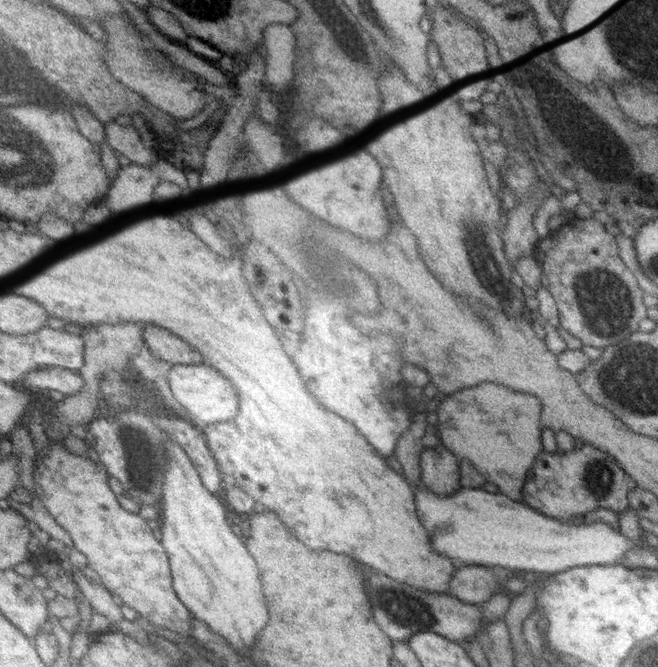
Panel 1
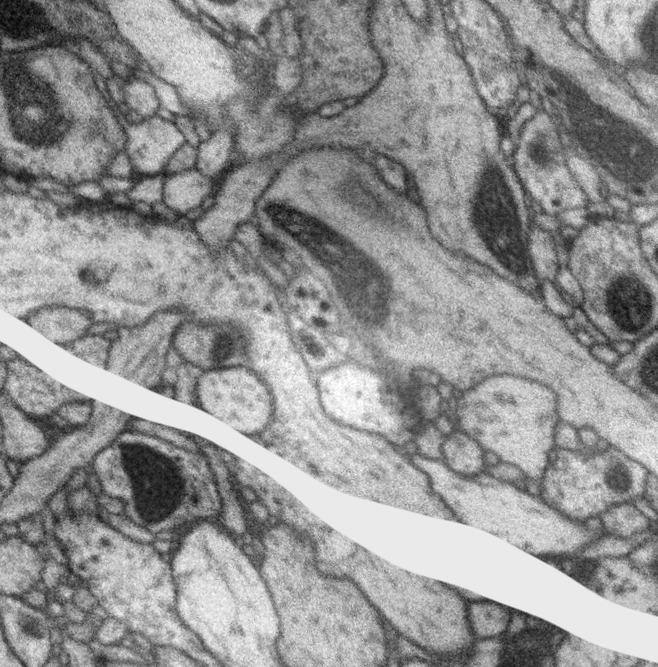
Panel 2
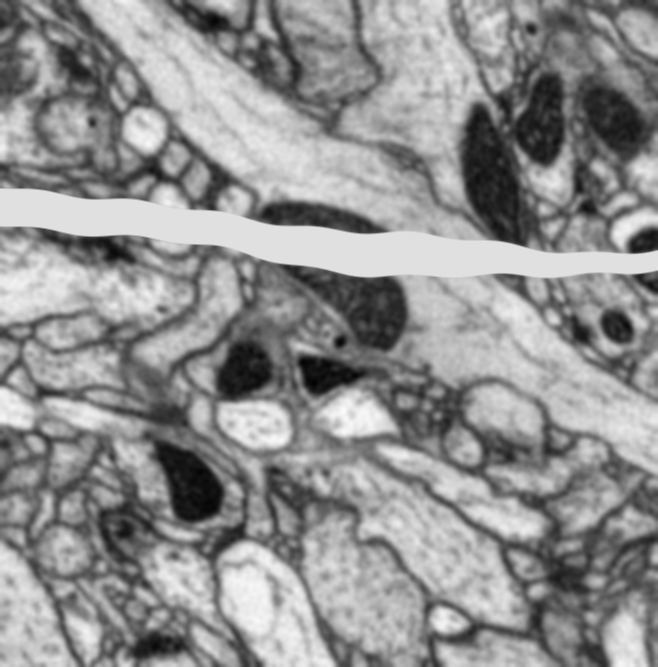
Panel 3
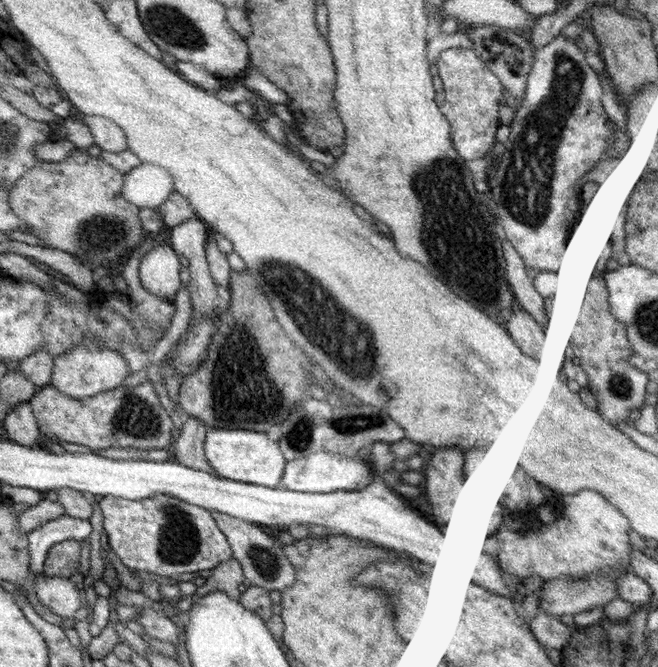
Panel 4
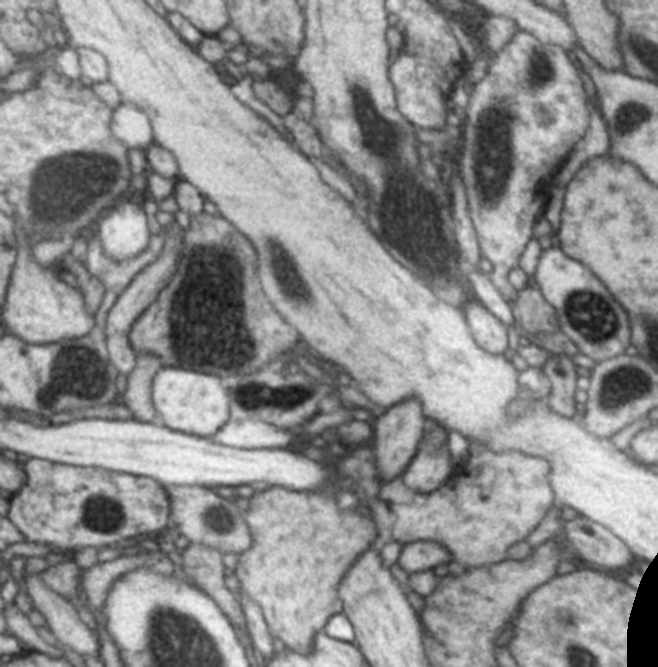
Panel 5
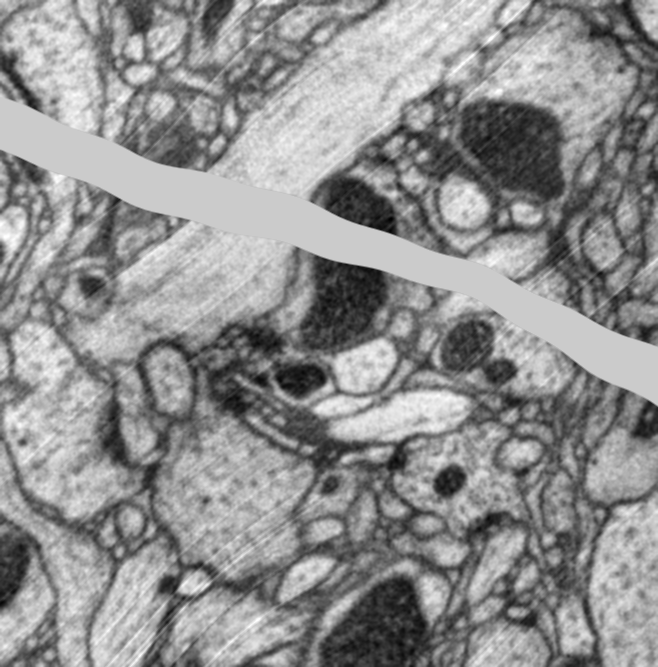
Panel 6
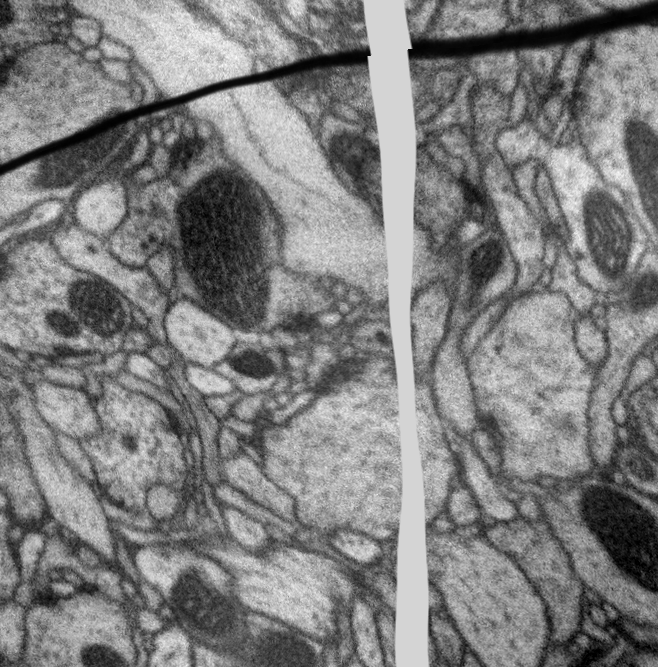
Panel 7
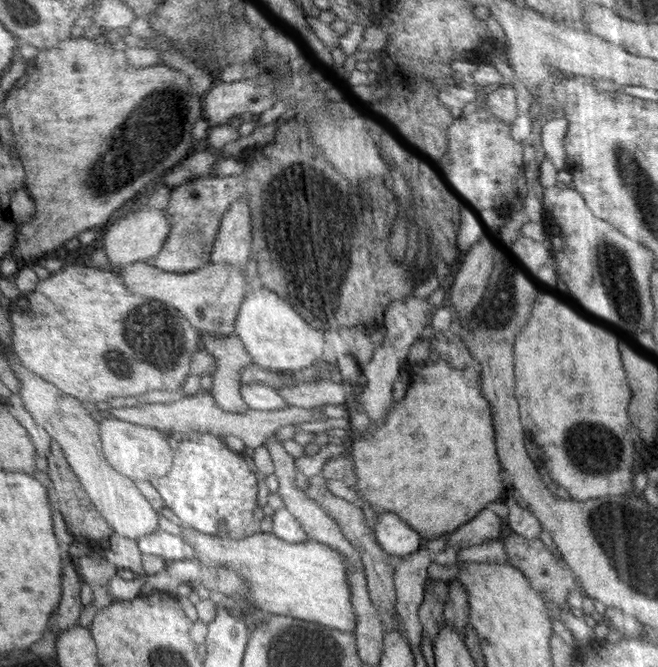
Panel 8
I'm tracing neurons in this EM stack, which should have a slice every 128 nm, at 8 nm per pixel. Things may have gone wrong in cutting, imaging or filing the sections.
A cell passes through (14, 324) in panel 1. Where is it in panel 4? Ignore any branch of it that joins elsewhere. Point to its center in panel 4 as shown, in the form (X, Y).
(93, 368)

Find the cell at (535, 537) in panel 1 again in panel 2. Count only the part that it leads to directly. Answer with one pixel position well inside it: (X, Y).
(502, 517)

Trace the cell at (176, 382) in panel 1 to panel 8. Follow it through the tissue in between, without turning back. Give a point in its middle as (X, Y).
(273, 334)

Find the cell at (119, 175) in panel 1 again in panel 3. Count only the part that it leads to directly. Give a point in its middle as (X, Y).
(144, 128)

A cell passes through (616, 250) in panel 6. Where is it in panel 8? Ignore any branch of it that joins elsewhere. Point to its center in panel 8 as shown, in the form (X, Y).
(98, 138)

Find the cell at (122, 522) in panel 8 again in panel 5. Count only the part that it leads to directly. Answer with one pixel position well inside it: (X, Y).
(62, 618)

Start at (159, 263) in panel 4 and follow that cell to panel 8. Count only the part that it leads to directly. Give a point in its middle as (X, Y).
(136, 236)

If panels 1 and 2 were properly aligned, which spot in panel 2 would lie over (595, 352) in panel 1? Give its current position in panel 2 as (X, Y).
(622, 341)

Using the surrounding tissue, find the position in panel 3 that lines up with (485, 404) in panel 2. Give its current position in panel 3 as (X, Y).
(489, 405)

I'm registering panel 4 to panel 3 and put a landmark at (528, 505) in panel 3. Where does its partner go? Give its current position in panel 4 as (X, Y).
(549, 576)

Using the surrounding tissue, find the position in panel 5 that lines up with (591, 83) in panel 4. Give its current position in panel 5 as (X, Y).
(565, 74)

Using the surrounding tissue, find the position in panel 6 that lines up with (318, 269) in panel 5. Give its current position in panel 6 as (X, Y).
(255, 252)

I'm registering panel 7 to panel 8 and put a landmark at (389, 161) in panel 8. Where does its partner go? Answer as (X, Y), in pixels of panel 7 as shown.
(325, 167)

